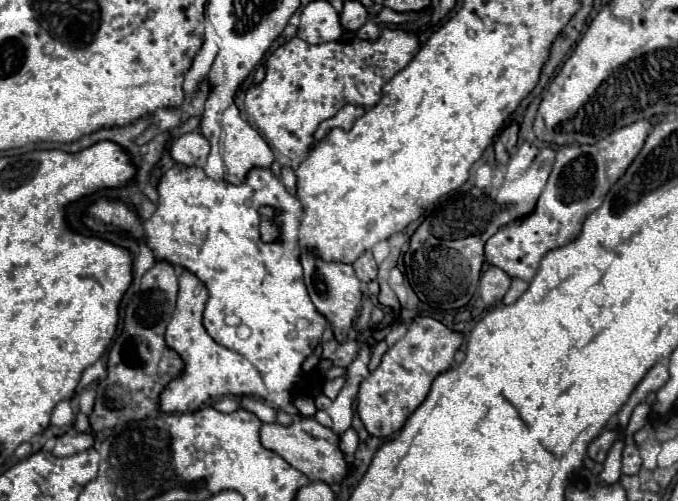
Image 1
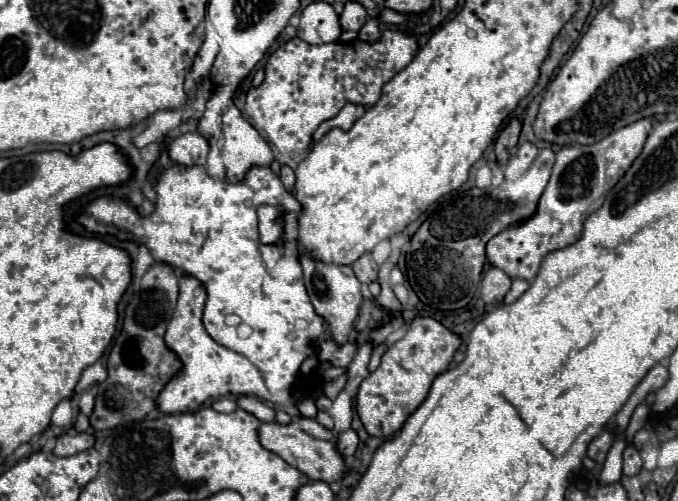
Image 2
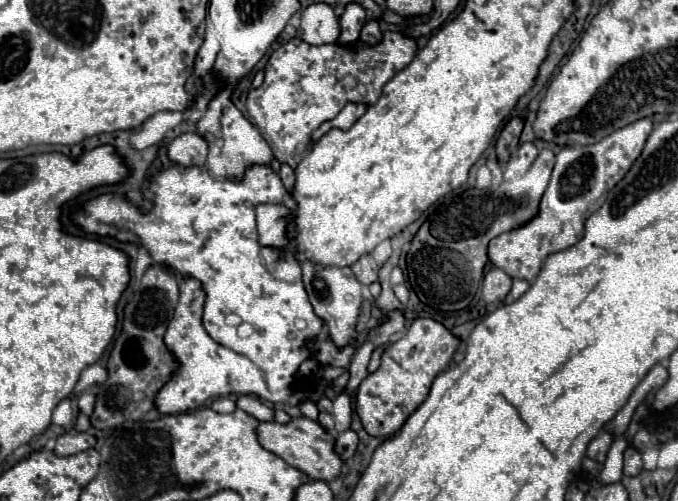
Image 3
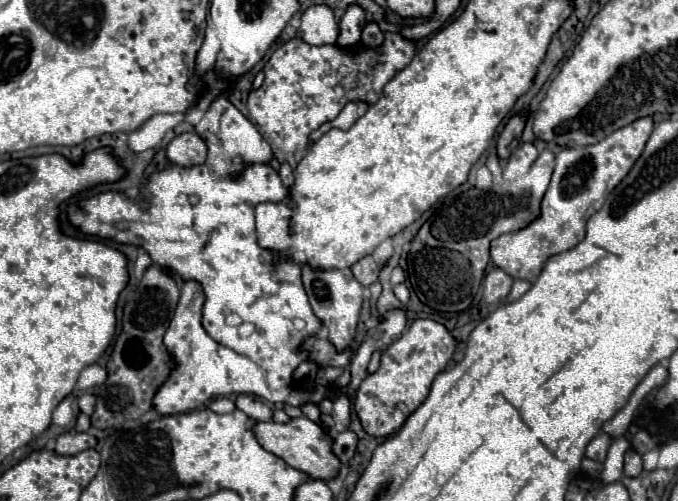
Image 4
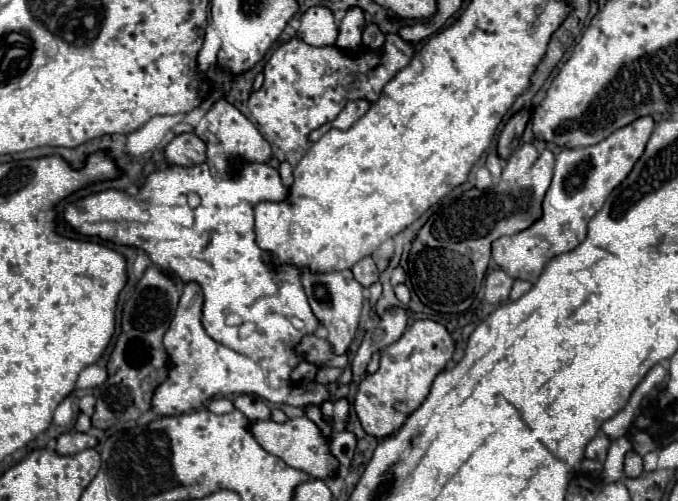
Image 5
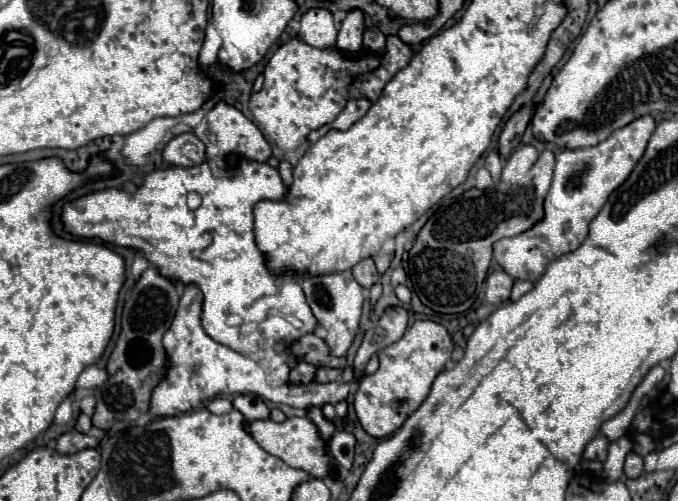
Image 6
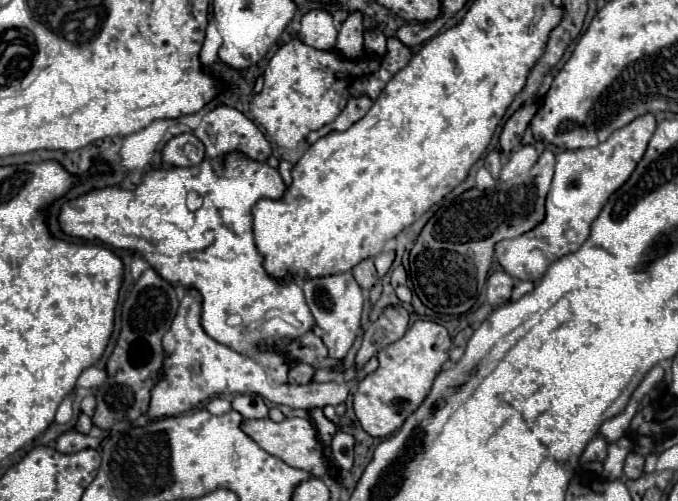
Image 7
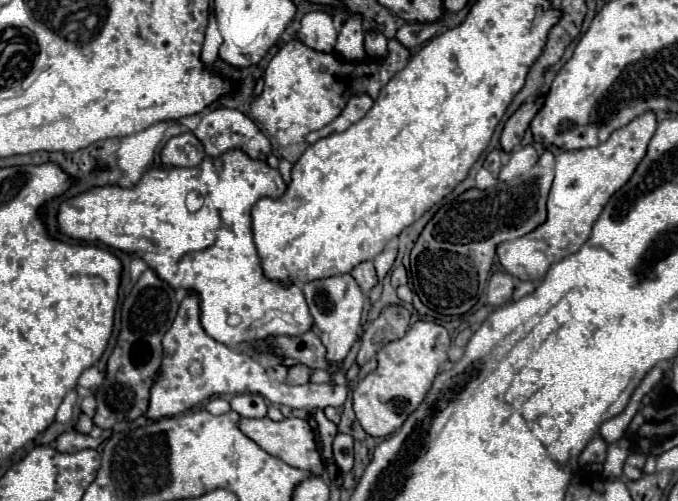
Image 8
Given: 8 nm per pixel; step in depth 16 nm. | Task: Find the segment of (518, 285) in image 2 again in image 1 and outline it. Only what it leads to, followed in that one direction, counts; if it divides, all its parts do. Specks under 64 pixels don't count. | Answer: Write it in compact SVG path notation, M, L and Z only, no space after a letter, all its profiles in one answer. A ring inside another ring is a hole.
M512 280L512 284L510 284L510 290L506 292L506 296L504 296L504 304L512 304L512 302L516 302L520 296L522 296L522 292L528 288L528 282L524 282L524 280Z

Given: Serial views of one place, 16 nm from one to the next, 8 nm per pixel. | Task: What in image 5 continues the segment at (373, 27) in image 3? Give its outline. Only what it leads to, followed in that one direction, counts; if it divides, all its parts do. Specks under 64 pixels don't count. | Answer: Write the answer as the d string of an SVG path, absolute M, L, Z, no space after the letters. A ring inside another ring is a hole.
M376 24L366 26L364 38L366 38L366 46L368 48L380 48L380 44L384 44L384 34L380 32L380 28Z

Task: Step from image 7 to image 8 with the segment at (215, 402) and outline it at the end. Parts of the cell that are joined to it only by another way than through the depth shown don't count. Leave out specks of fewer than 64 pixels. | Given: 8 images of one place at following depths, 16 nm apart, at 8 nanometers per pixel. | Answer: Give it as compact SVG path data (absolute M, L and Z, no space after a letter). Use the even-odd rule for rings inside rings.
M212 398L206 404L206 410L212 412L212 414L226 414L230 410L230 402L226 398Z

